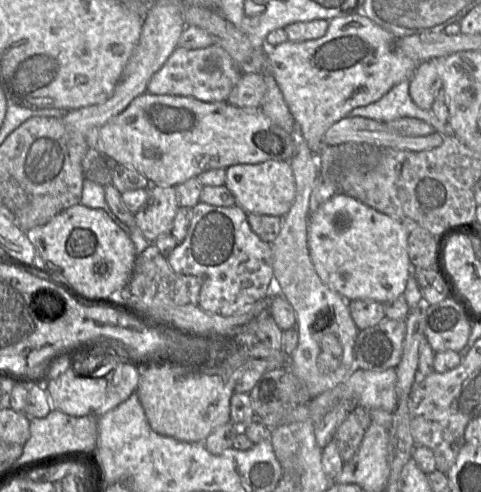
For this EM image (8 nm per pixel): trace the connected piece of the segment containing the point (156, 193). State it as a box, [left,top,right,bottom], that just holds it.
[135,185,179,243]

